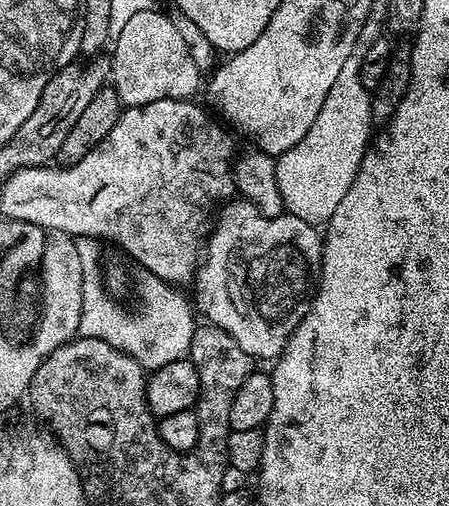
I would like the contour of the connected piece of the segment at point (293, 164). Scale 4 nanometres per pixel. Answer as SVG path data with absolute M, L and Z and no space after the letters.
M376 20L363 24L351 56L347 56L335 84L331 84L331 92L327 92L327 100L323 100L323 108L319 108L319 116L315 116L315 124L311 124L307 136L303 136L299 144L276 155L275 180L279 180L279 196L283 200L285 210L299 220L307 220L307 224L312 226L320 227L328 223L335 208L339 208L369 148L369 126L374 125L369 103L371 92L363 84L359 68L366 48L381 33L381 26Z

